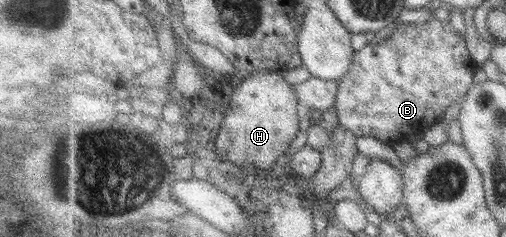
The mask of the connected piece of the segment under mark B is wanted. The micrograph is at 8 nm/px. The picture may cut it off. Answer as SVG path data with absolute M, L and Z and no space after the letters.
M432 18L414 24L400 24L392 36L377 45L366 44L355 52L351 70L341 78L337 92L335 106L340 124L356 137L378 139L386 145L408 140L446 118L454 111L456 102L461 104L474 85L477 65L468 50L467 38L457 33L449 21Z

